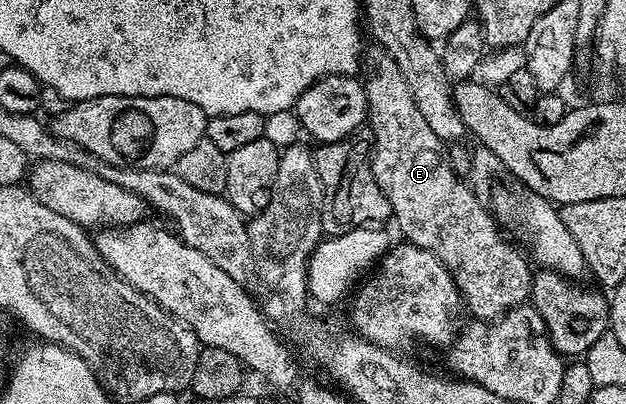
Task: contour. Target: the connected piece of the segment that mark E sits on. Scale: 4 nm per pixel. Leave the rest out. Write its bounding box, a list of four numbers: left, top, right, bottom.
[363,46,534,322]

